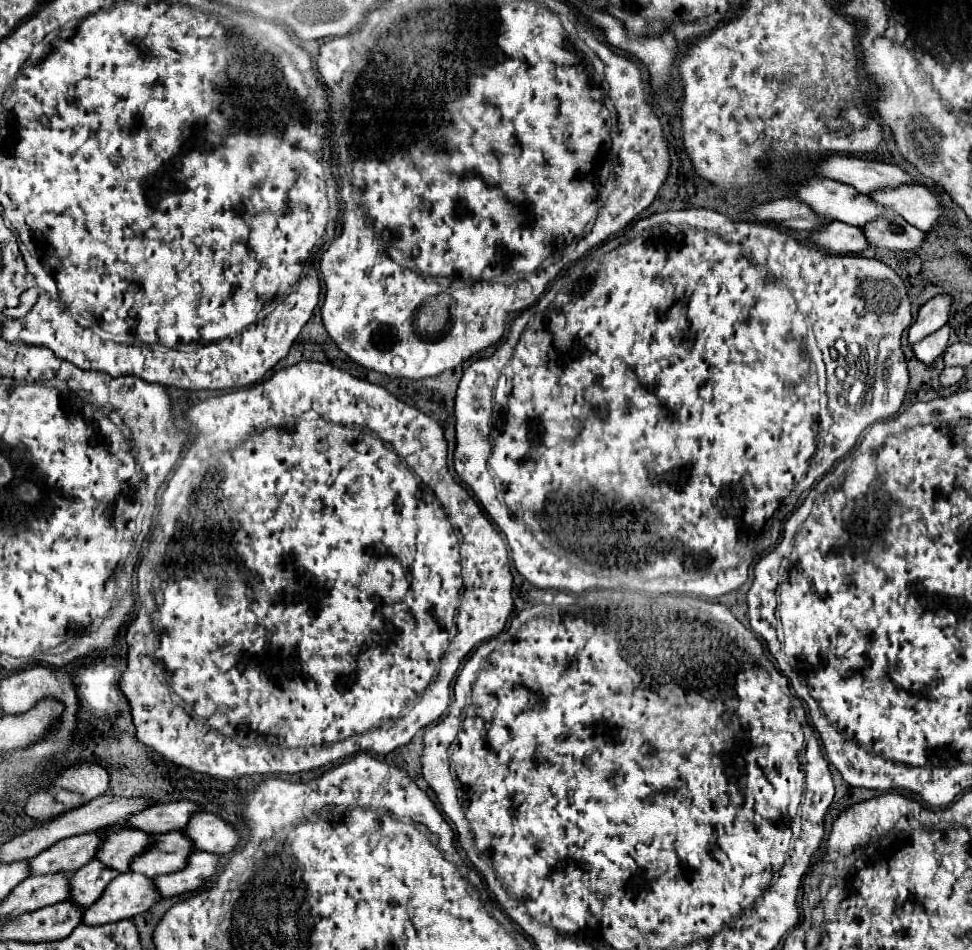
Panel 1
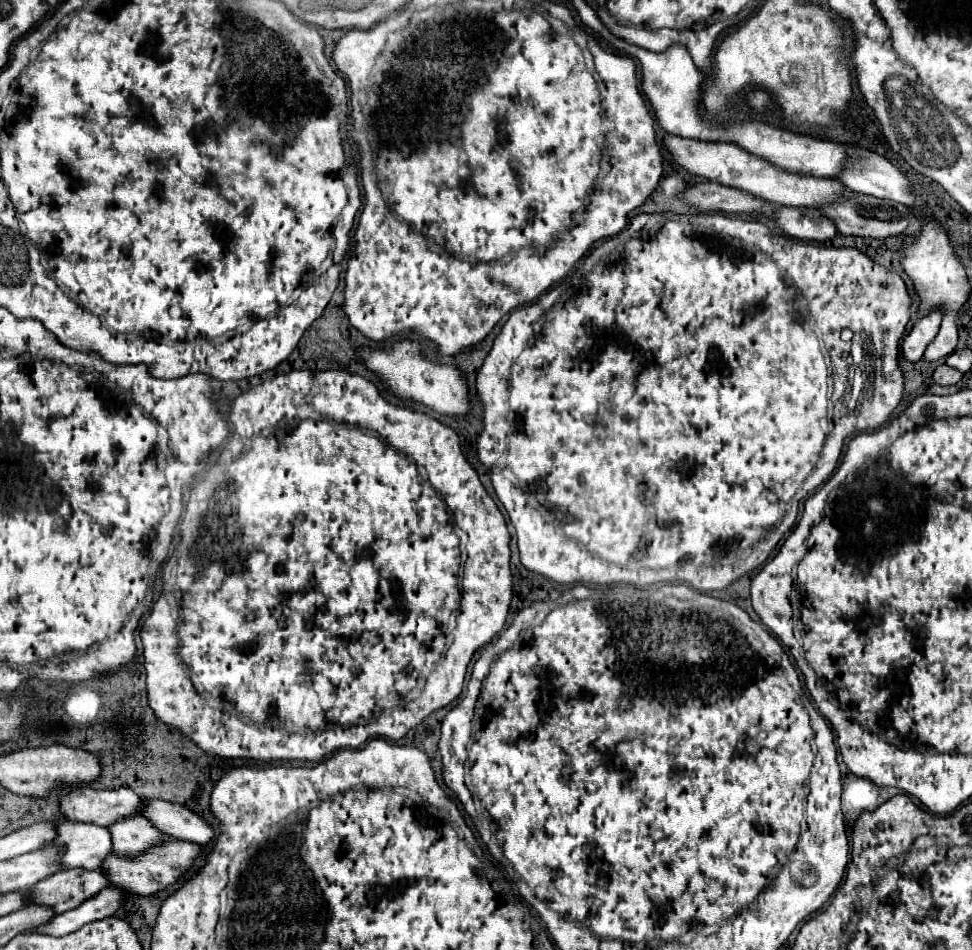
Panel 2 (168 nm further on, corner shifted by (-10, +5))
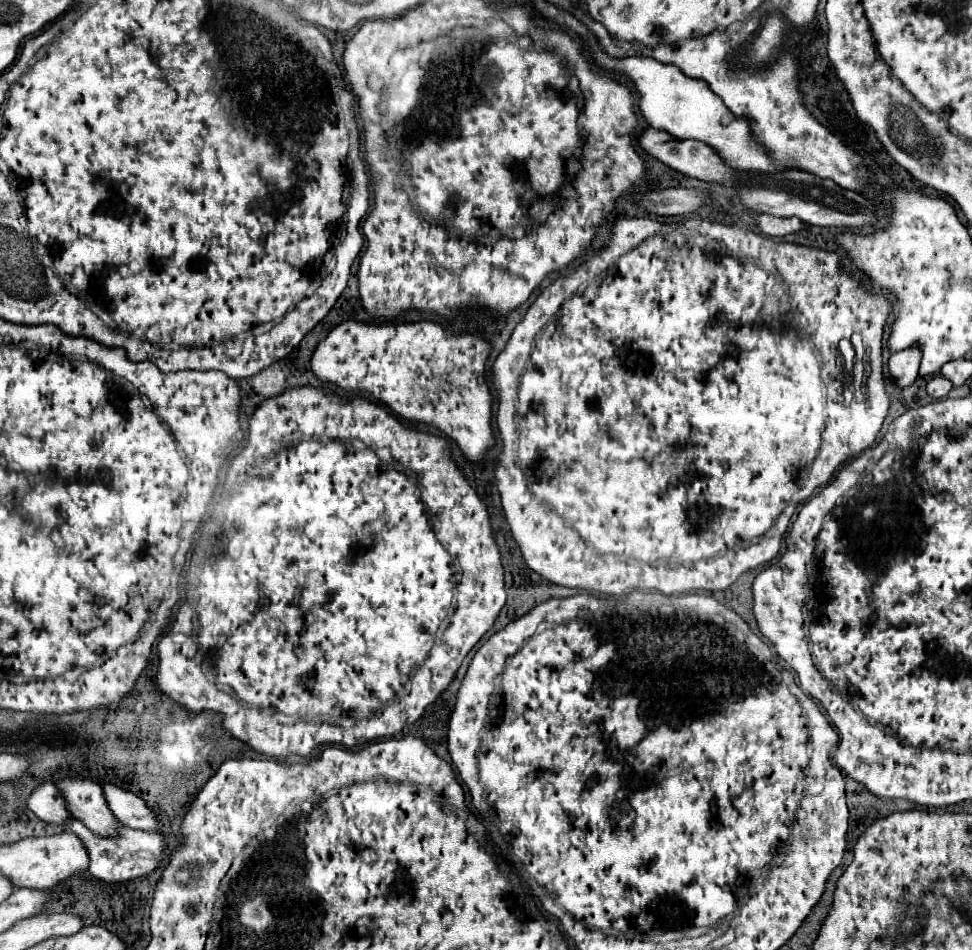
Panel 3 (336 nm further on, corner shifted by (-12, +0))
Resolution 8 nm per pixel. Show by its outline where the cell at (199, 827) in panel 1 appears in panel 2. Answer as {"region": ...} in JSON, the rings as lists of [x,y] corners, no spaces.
{"region":[[[146,800],[146,808],[142,808],[142,816],[154,822],[160,832],[170,838],[188,840],[194,844],[208,844],[214,836],[212,828],[186,806],[164,802],[164,800]]]}

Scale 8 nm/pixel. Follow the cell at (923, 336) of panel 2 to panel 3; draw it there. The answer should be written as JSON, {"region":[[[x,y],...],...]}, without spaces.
{"region":[[[912,345],[910,349],[902,349],[894,353],[888,361],[890,375],[894,377],[898,387],[908,387],[916,381],[920,369],[920,345]]]}

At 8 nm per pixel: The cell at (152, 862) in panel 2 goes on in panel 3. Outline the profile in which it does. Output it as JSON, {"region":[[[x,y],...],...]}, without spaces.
{"region":[[[78,819],[70,821],[68,829],[76,831],[76,835],[84,841],[90,853],[90,867],[88,867],[90,875],[112,885],[148,877],[152,871],[156,871],[166,851],[166,841],[164,841],[164,835],[160,833],[148,833],[148,831],[136,831],[136,829],[124,827],[124,837],[120,837],[120,841],[104,841],[102,837],[96,837],[96,833],[92,833],[90,829],[84,829],[84,825],[80,825]]]}

